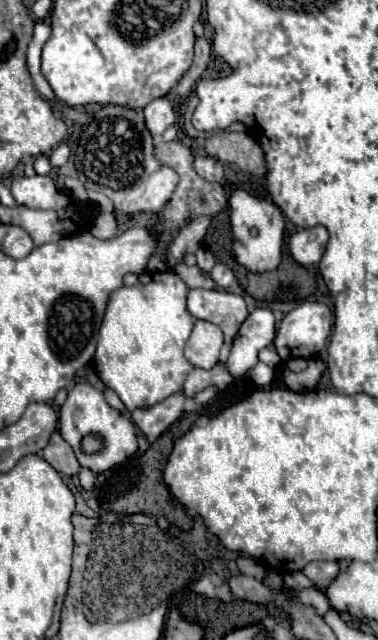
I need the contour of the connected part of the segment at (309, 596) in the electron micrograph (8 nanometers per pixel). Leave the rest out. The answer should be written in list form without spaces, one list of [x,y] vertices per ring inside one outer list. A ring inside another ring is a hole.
[[[305,588],[305,590],[301,590],[301,592],[297,594],[297,600],[303,602],[303,604],[313,606],[319,616],[323,616],[323,614],[329,610],[329,600],[327,600],[327,596],[325,596],[323,592],[319,592],[317,588]]]

